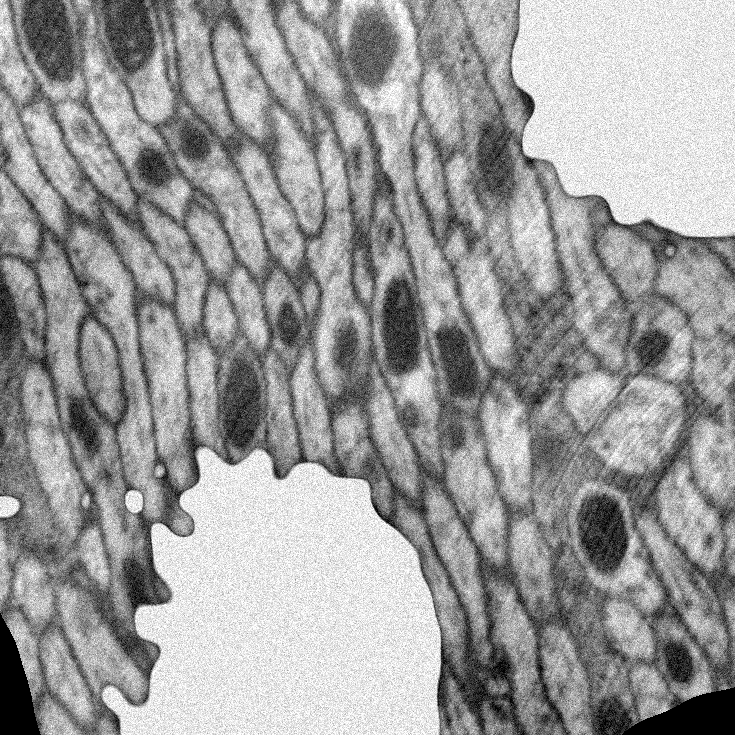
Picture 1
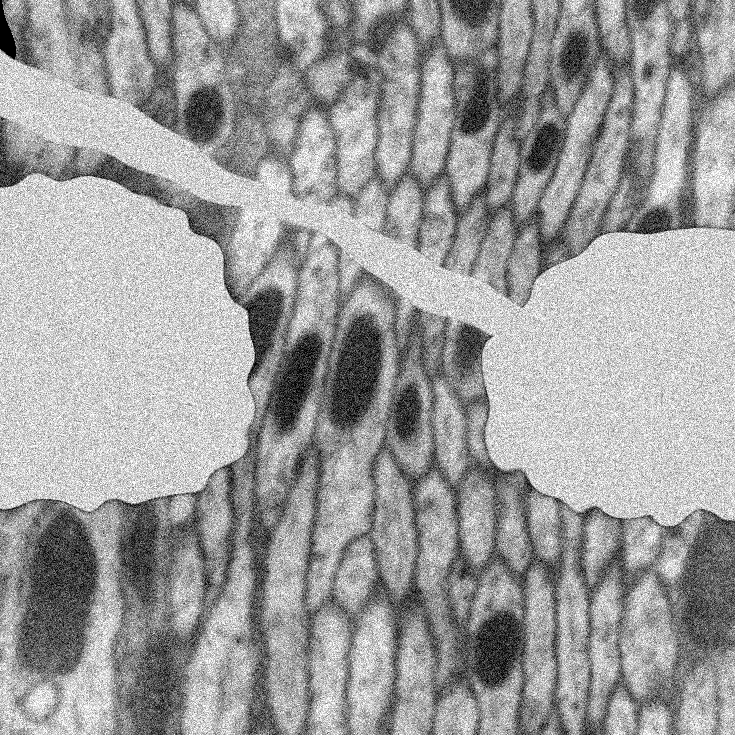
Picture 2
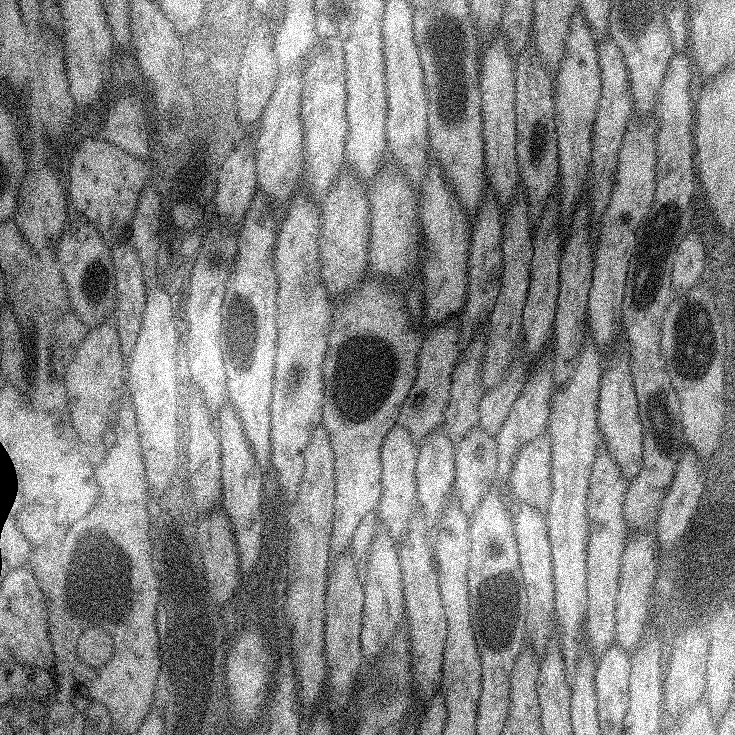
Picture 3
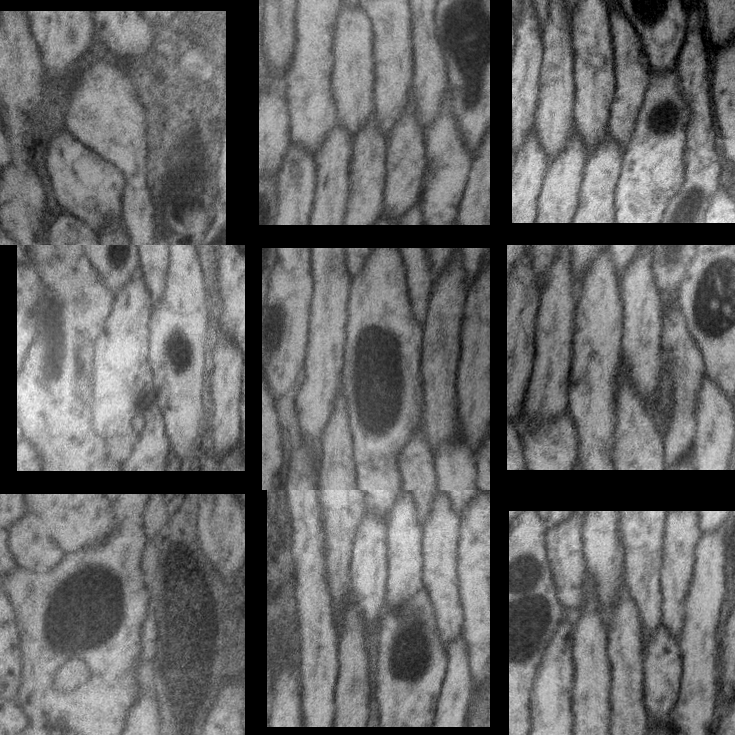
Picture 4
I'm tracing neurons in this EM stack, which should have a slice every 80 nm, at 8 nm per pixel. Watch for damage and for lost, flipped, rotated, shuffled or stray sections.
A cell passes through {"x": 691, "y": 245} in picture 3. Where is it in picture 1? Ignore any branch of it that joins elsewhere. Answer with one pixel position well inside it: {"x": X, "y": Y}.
{"x": 89, "y": 549}

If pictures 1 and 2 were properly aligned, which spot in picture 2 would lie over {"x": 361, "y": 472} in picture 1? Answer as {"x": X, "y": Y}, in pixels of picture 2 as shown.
{"x": 404, "y": 229}

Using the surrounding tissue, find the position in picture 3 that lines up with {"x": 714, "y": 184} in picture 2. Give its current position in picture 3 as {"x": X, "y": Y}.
{"x": 719, "y": 185}

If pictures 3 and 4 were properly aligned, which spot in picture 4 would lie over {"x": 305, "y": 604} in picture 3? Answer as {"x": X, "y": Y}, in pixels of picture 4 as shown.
{"x": 332, "y": 573}

